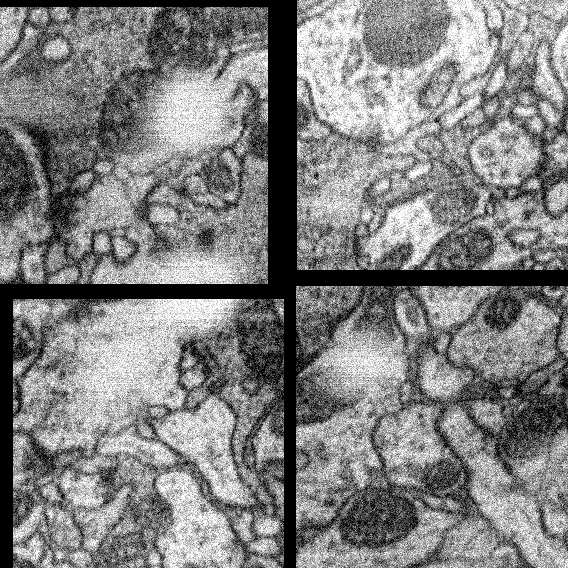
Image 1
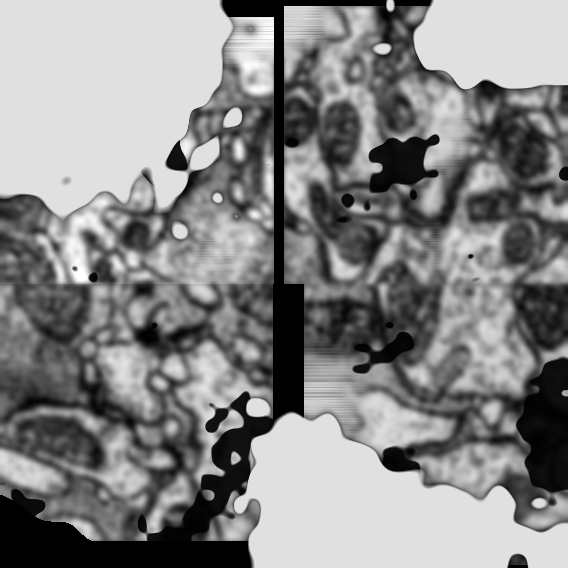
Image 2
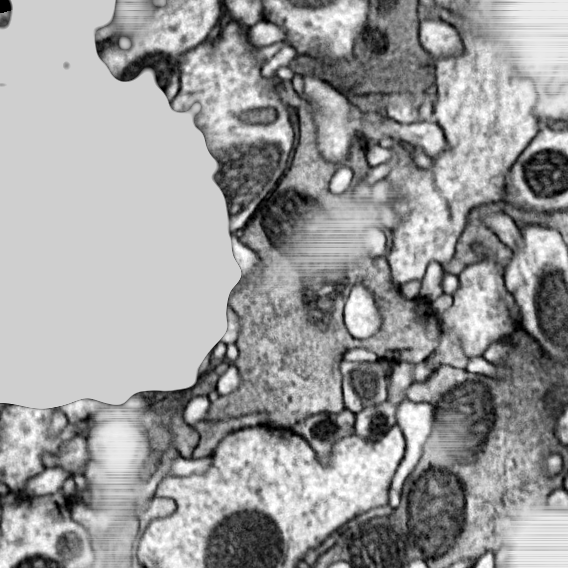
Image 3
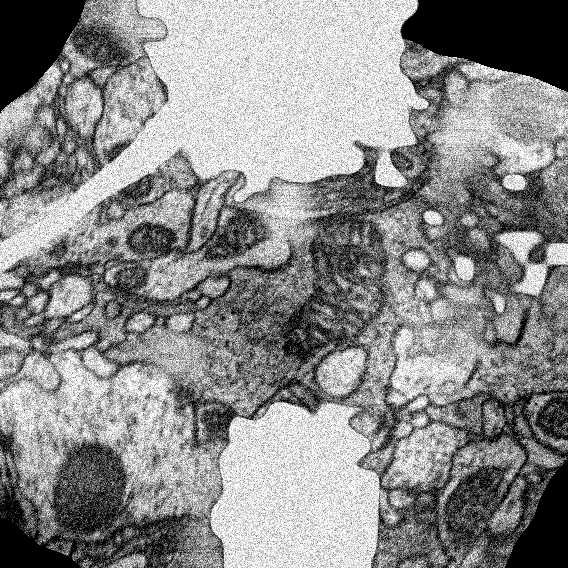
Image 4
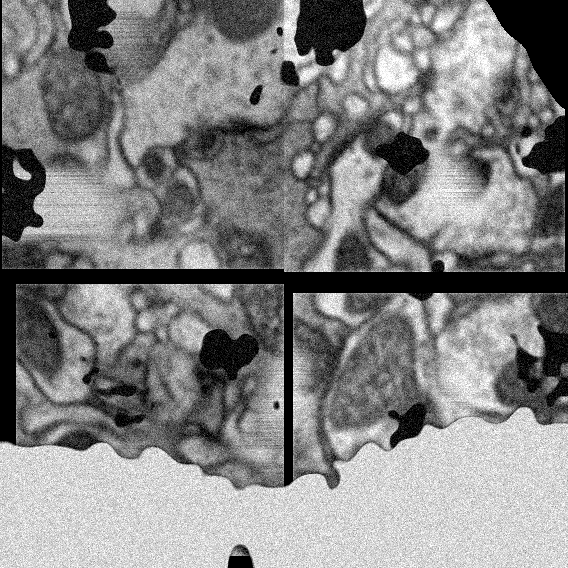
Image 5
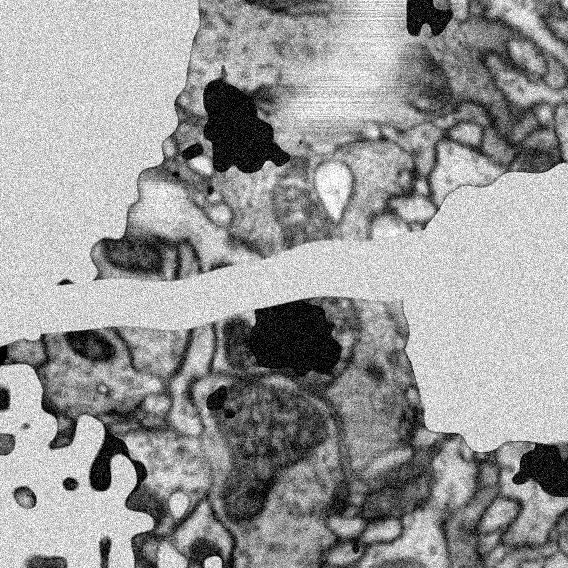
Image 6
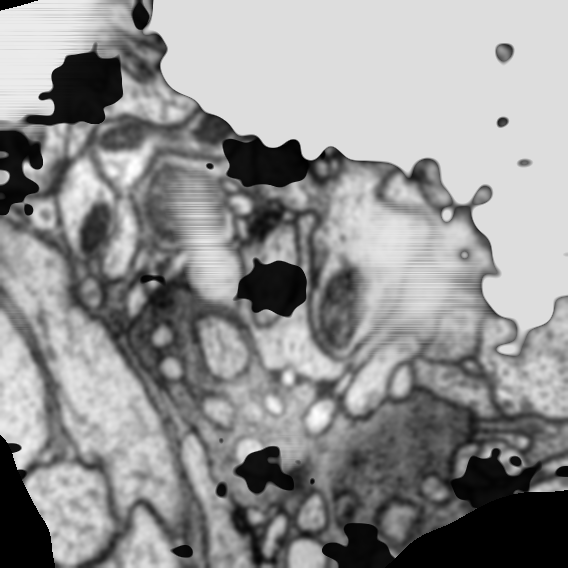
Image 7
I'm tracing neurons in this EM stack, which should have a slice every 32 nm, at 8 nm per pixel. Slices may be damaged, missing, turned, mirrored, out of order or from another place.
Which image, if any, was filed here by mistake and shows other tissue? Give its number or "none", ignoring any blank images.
7

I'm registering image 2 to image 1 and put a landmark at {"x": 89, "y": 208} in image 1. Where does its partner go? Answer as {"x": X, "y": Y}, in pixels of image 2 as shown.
{"x": 119, "y": 379}

